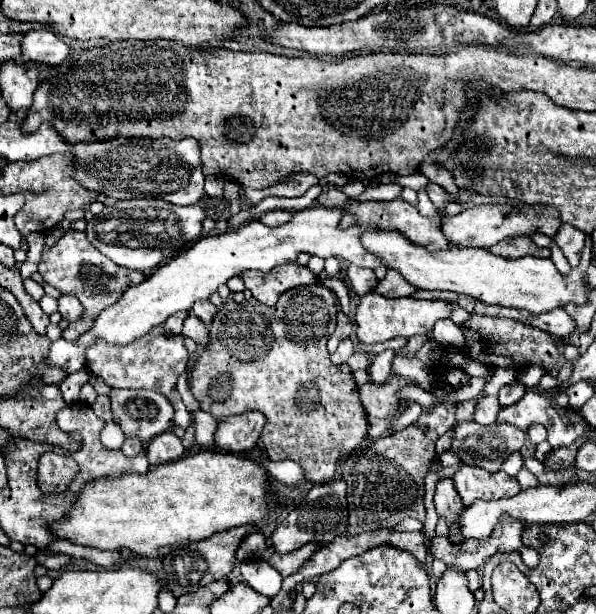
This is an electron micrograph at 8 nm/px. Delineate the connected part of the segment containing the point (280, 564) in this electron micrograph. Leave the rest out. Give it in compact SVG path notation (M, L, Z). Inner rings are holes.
M307 543L305 547L299 547L297 551L291 551L289 555L281 555L281 553L273 553L271 555L271 559L269 559L269 563L271 563L271 567L275 567L283 577L287 577L287 575L293 575L311 555L313 555L313 551L317 551L317 543Z

